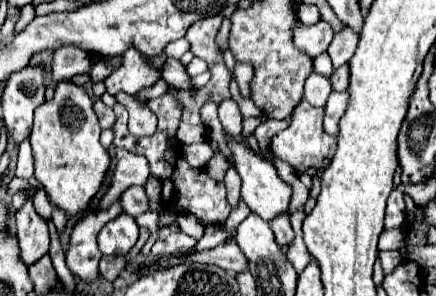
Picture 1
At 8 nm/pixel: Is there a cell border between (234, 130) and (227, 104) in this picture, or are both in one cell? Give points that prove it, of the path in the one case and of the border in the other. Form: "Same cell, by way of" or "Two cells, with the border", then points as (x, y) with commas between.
Same cell, by way of (228, 117)

